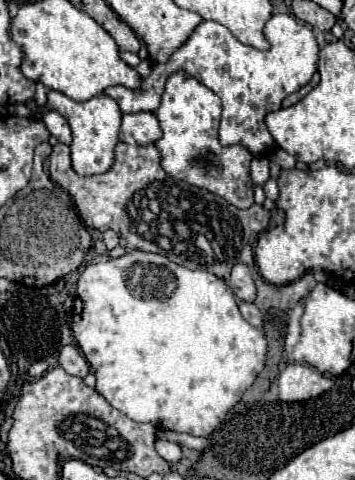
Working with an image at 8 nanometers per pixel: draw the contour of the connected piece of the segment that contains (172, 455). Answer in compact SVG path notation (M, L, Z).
M158 439L158 441L156 441L156 451L158 451L158 455L160 455L164 461L168 461L168 463L178 463L178 461L182 459L180 447L178 447L176 443L172 443L172 441L162 441L162 439Z

